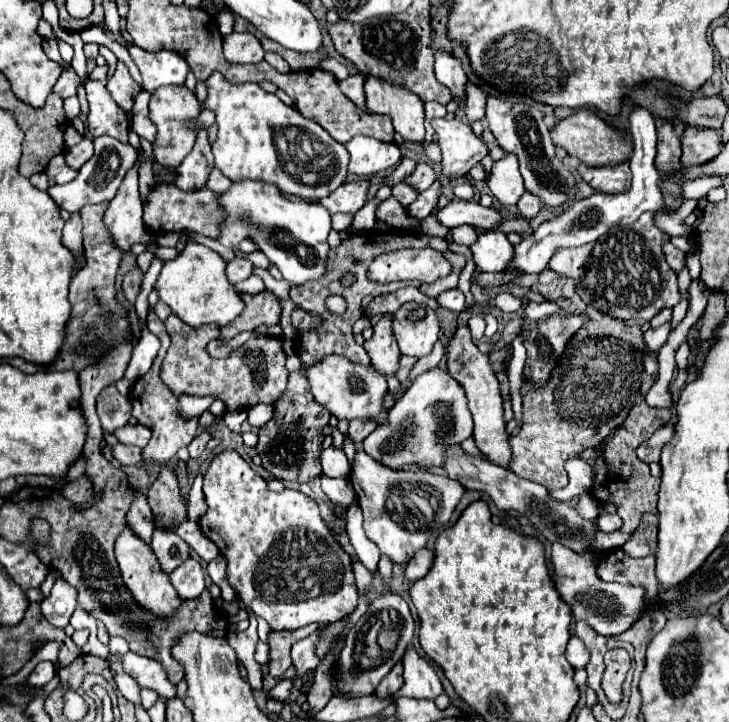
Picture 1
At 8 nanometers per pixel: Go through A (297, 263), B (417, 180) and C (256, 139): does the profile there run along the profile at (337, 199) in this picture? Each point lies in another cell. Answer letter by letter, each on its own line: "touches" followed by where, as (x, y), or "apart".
A: touches (324, 206)
B: apart
C: touches (331, 192)

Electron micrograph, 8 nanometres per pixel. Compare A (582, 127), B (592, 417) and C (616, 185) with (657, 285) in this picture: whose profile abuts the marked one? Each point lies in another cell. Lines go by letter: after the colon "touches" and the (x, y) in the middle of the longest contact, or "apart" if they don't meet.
A: apart
B: touches (617, 318)
C: apart

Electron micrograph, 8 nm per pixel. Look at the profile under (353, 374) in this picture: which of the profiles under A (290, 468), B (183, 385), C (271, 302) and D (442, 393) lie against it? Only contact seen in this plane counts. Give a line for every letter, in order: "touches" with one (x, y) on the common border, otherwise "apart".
A: touches (311, 392)
B: touches (285, 365)
C: apart
D: touches (385, 418)

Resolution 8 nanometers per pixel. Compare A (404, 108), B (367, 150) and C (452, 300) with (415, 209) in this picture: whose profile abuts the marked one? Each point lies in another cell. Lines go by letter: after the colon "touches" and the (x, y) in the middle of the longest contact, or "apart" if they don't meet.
A: apart
B: apart
C: apart

